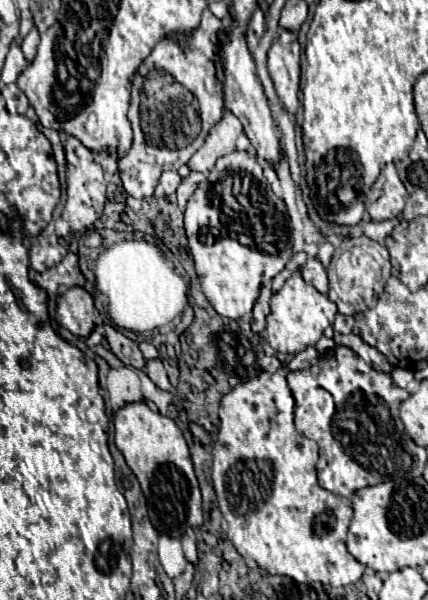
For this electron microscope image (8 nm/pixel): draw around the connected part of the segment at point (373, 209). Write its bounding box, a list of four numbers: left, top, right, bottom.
[365,164,407,222]

